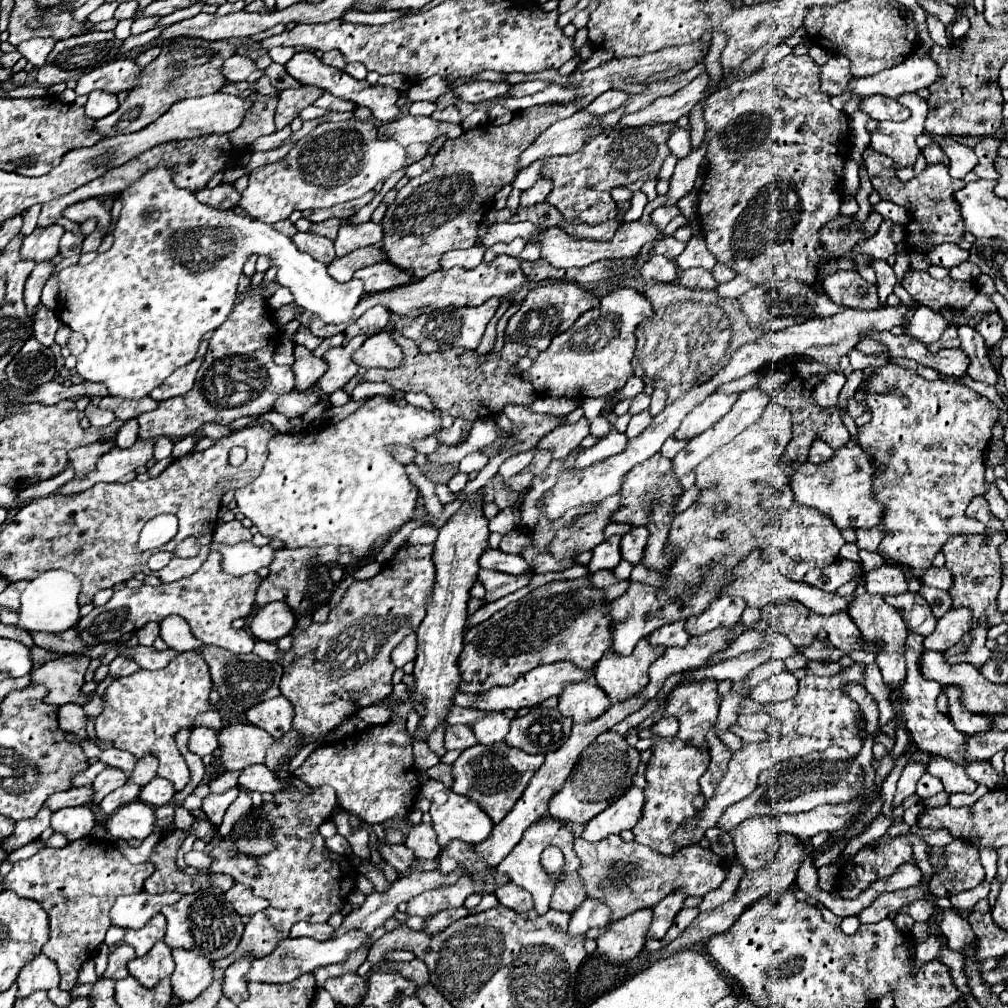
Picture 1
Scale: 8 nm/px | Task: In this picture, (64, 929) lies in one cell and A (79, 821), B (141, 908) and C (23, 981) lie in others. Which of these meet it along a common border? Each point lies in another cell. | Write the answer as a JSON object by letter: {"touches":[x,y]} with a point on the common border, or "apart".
{"A":{"touches":[81,838]},"B":{"touches":[116,898]},"C":{"touches":[56,966]}}

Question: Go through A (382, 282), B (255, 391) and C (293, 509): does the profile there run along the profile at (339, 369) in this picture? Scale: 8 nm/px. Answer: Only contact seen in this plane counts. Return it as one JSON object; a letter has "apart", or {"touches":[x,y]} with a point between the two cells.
{"A":"apart","B":"apart","C":"apart"}

